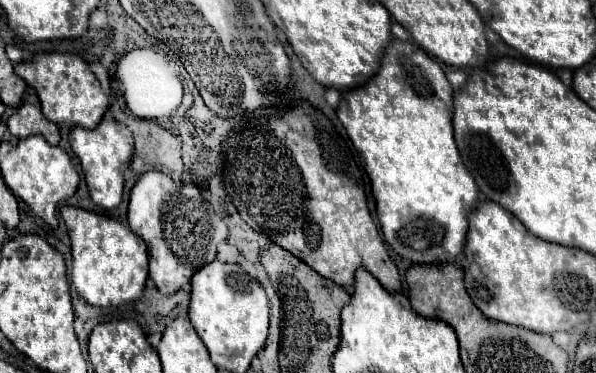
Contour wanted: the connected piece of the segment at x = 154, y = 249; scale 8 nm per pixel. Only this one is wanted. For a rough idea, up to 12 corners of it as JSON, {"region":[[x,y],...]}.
{"region":[[157,170],[133,186],[127,220],[165,296],[227,240],[193,182]]}

